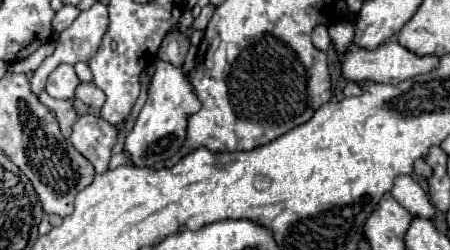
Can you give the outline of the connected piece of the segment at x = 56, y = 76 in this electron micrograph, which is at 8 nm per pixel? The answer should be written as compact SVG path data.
M59 65L49 75L45 91L55 99L73 99L77 85L79 85L79 77L77 77L73 65Z

